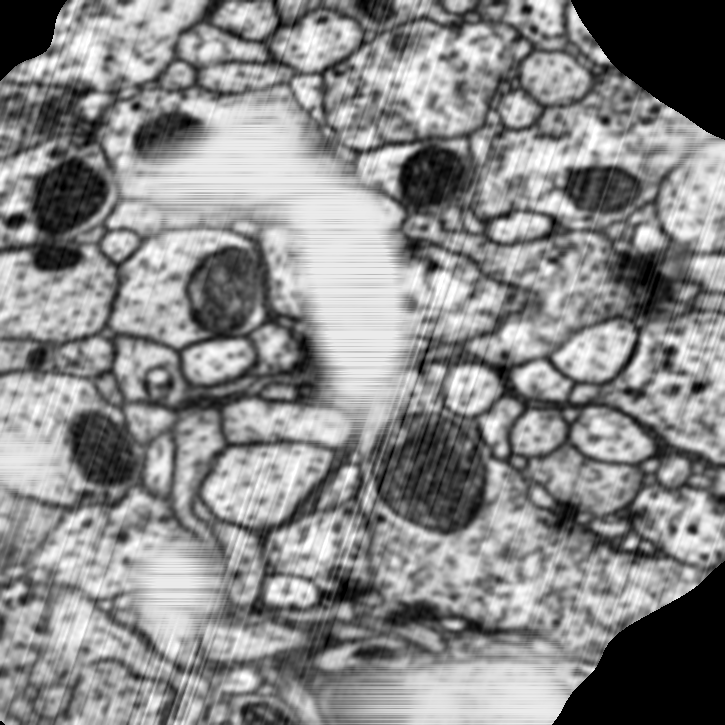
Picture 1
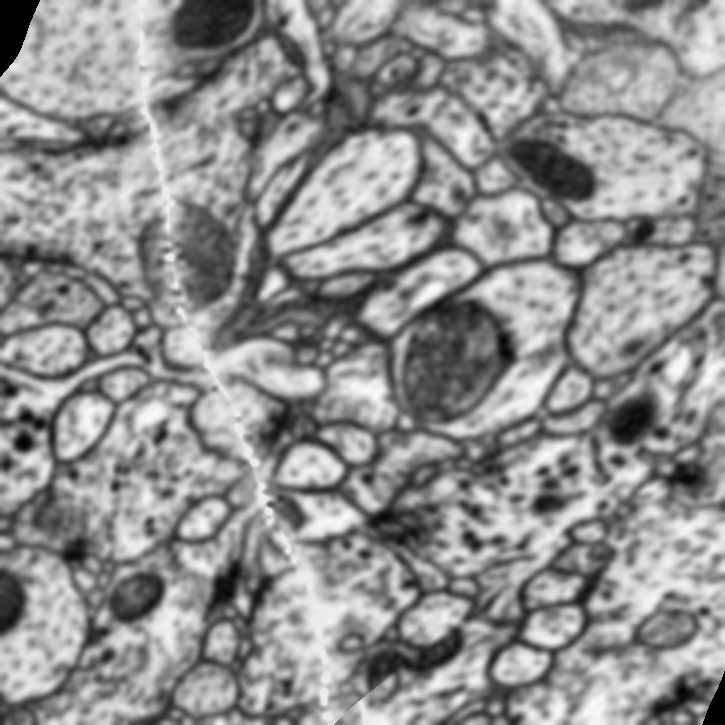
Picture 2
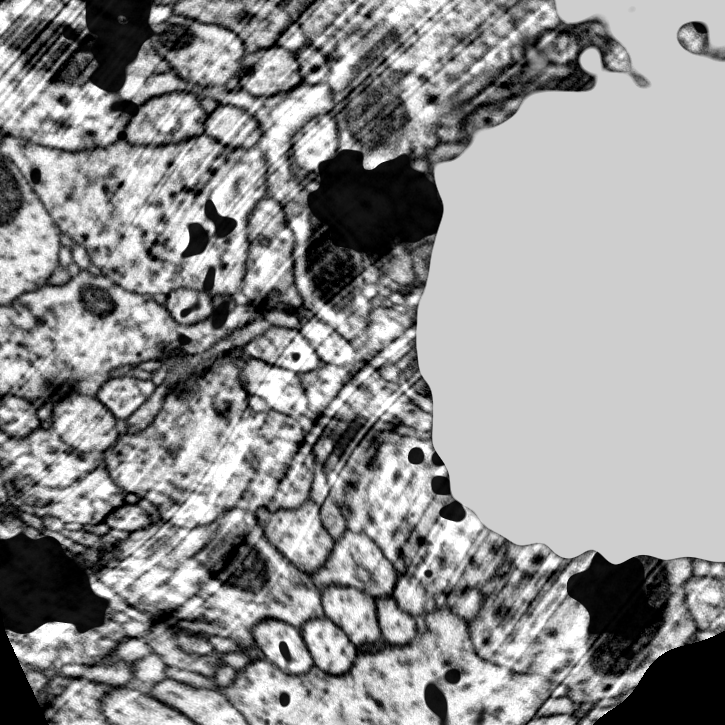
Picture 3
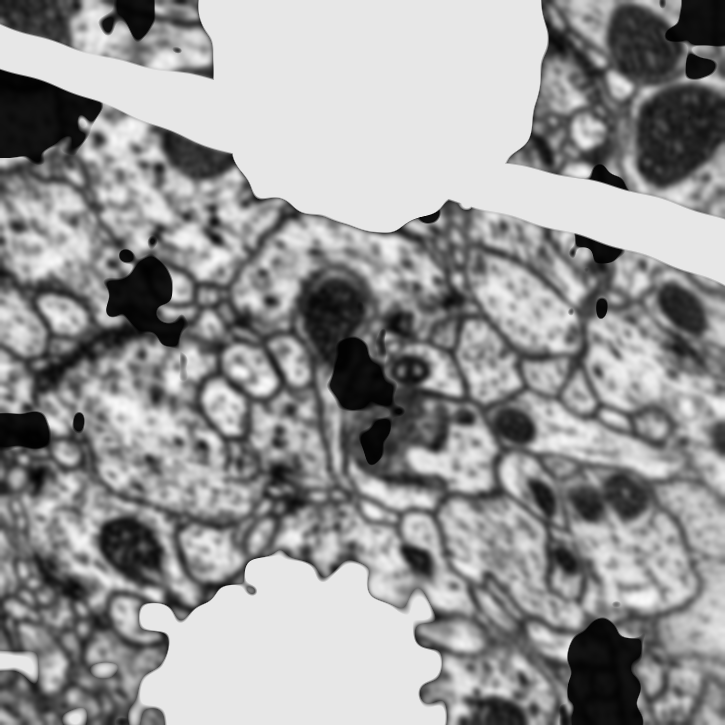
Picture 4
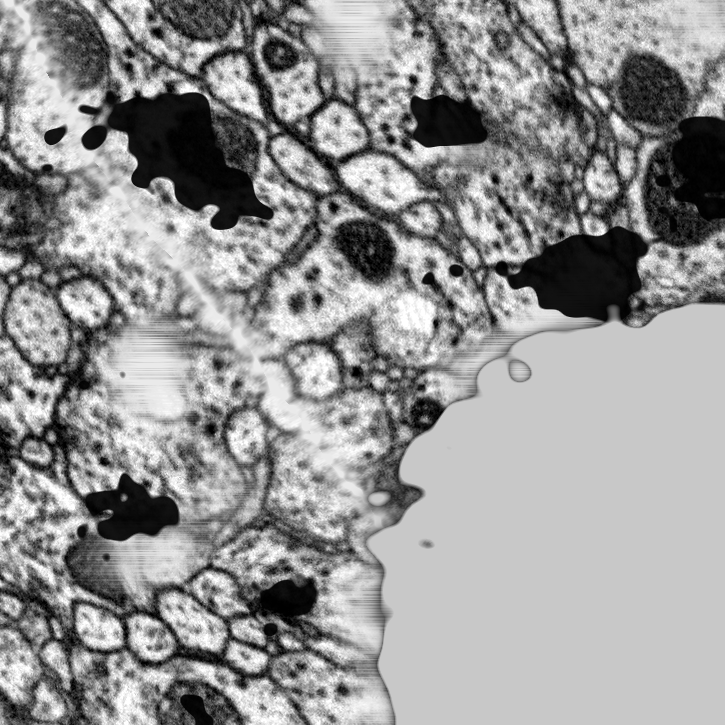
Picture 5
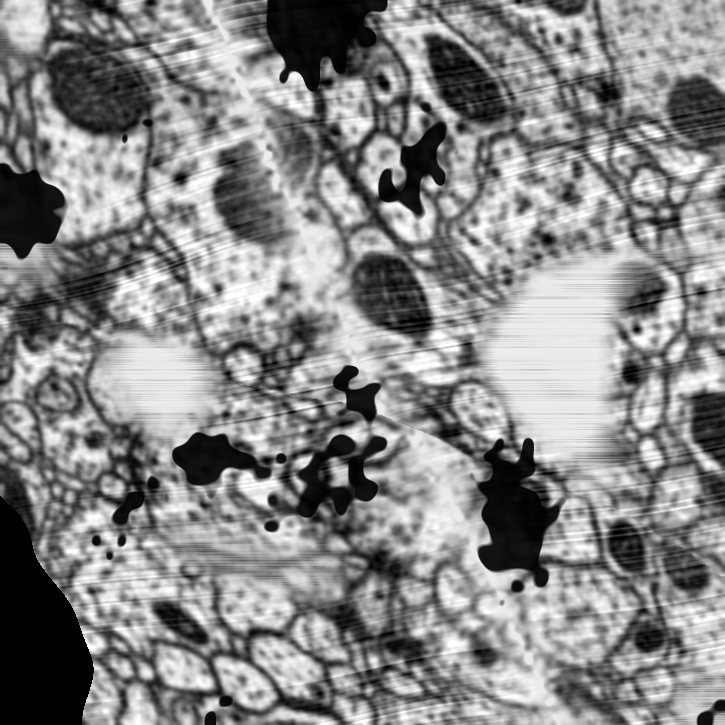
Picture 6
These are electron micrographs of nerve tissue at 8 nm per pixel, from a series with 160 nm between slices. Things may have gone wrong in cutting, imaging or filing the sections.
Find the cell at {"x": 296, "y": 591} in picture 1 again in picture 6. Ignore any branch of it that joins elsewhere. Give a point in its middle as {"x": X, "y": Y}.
{"x": 648, "y": 185}

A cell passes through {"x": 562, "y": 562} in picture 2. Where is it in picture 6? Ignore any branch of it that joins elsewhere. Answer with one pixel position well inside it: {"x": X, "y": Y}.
{"x": 357, "y": 713}

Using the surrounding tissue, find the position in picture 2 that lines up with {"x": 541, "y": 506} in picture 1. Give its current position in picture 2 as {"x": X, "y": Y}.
{"x": 85, "y": 267}

